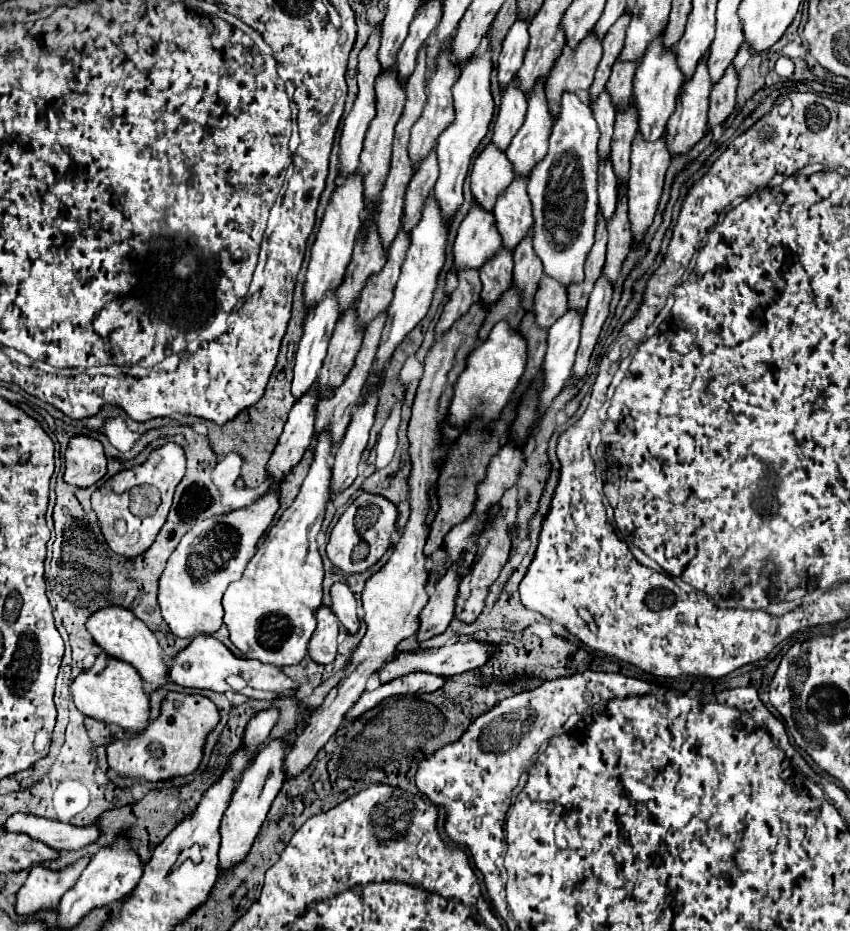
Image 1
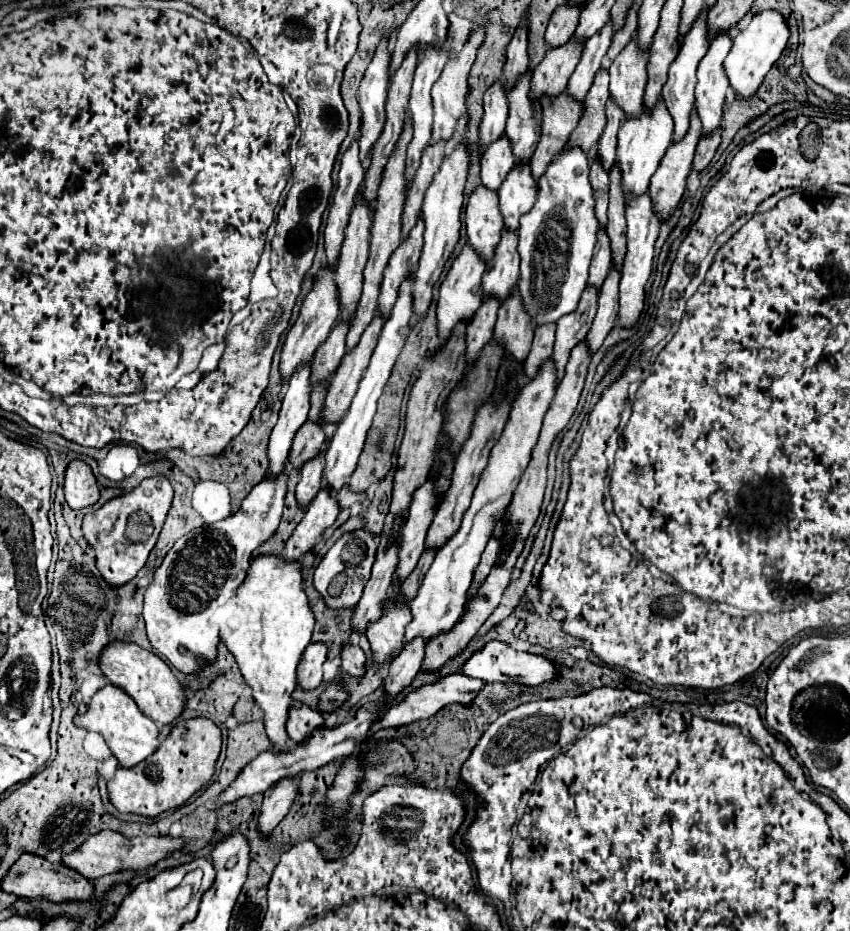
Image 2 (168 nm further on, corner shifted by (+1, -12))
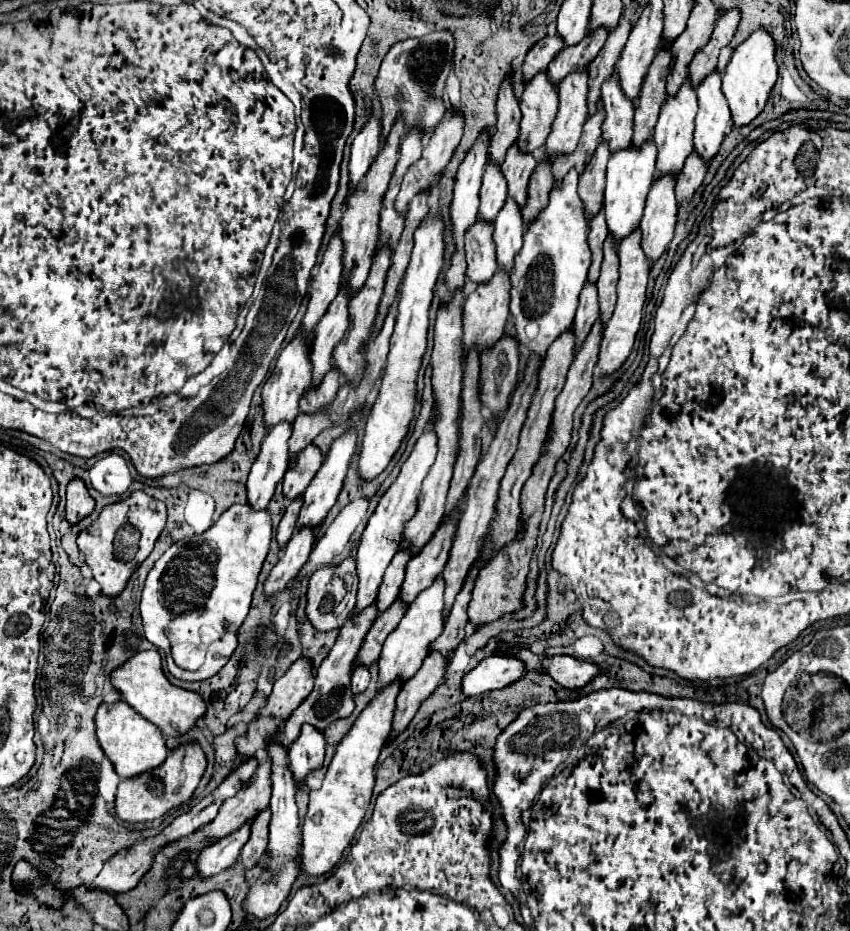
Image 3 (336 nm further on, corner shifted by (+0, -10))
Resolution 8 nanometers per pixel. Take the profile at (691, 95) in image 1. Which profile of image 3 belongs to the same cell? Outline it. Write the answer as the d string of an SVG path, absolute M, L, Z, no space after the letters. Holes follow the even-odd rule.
M660 176L654 180L652 190L646 200L642 228L642 248L648 260L662 256L666 246L674 236L674 226L678 220L678 200L674 194L676 176Z

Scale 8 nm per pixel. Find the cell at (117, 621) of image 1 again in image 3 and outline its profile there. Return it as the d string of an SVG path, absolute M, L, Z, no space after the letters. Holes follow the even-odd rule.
M156 650L138 652L132 656L132 660L126 660L110 674L110 682L120 692L122 700L128 702L146 720L156 724L164 736L180 736L188 732L188 728L194 726L196 720L206 712L206 702L200 694L170 684L162 670L162 656Z

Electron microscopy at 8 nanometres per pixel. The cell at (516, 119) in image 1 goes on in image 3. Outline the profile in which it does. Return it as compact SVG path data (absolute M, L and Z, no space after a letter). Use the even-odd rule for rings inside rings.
M490 162L482 176L482 188L480 188L480 212L478 216L486 222L494 222L498 210L502 208L506 200L506 178L502 174L500 164Z

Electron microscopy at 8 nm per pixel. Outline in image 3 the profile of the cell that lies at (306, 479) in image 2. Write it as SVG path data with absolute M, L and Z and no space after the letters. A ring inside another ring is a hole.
M298 496L294 502L288 504L286 508L286 514L278 526L278 532L276 532L276 538L278 538L278 544L280 548L286 546L286 542L290 540L290 536L294 534L296 530L296 520L298 520L298 514L300 514L300 504L302 504L302 496Z

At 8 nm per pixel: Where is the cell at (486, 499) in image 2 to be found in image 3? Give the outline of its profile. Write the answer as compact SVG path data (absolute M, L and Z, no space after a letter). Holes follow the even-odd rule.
M440 574L432 582L432 586L428 586L424 592L420 592L420 596L416 596L416 600L410 604L408 612L404 614L404 618L400 620L396 630L386 638L382 654L380 654L380 684L378 684L378 688L396 678L402 678L406 682L410 676L416 674L422 660L430 654L432 640L436 640L436 636L440 636L440 632L444 630L444 588L446 588L446 582Z

